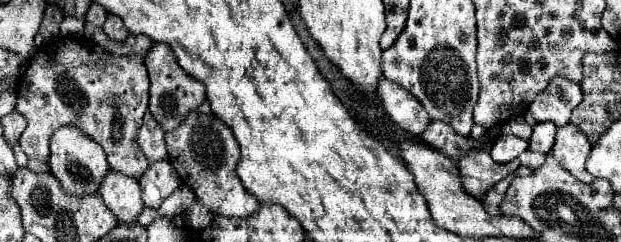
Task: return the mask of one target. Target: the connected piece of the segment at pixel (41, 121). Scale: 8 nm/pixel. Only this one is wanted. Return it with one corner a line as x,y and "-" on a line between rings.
60,37
52,41
47,48
38,51
31,59
26,71
19,75
17,111
27,119
27,129
19,145
29,159
47,161
49,139
53,137
53,133
63,125
73,125
105,149
113,171
139,179
149,165
147,157
139,151
135,143
137,129
141,127
143,113
147,111
147,103
149,103
149,77
147,77
143,57
133,57
133,55
119,57
119,55
107,53
103,47
99,47
91,40
88,43
82,38

